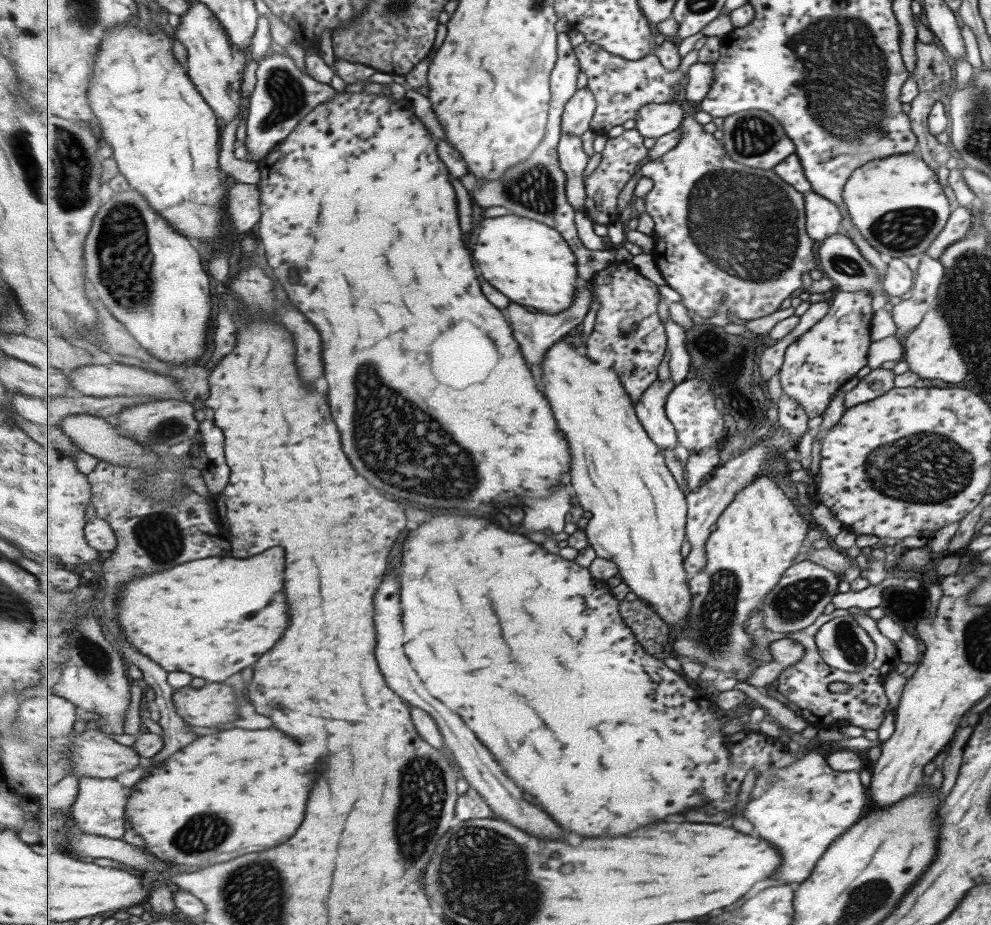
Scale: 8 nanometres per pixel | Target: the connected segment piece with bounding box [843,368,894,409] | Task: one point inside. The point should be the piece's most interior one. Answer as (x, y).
(878, 381)

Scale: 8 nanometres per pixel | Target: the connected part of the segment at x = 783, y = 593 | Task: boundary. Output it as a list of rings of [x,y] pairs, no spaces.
[[[805,559],[786,571],[780,584],[763,598],[760,606],[765,617],[764,625],[775,632],[795,633],[812,624],[823,612],[823,606],[832,602],[831,596],[837,592],[837,578],[823,566]]]

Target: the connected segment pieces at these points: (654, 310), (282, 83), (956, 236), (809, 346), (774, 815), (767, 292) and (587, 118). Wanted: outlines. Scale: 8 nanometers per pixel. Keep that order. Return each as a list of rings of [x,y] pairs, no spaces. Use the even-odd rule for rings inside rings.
[[[615,262],[593,278],[601,306],[594,330],[586,342],[586,355],[605,364],[620,376],[634,403],[645,396],[659,376],[659,366],[668,353],[668,334],[659,318],[659,285],[642,275],[631,263]]]
[[[287,53],[267,55],[259,64],[256,72],[258,81],[250,98],[249,113],[246,121],[246,141],[249,160],[260,162],[273,149],[280,145],[310,112],[322,102],[338,95],[329,84],[315,80],[303,72],[295,60]]]
[[[955,205],[938,235],[924,250],[929,258],[938,260],[941,253],[954,242],[962,239],[969,232],[971,226],[971,211],[963,206]]]
[[[866,290],[834,295],[826,315],[786,350],[785,363],[780,370],[782,390],[805,408],[808,418],[821,415],[834,394],[845,387],[846,382],[866,366],[865,357],[870,344],[869,324],[873,313],[870,294]]]
[[[815,750],[805,754],[787,768],[772,768],[767,772],[759,770],[756,786],[751,793],[753,798],[749,798],[751,806],[745,814],[749,816],[749,820],[753,820],[759,836],[773,842],[781,850],[781,854],[785,854],[785,866],[781,866],[781,874],[777,874],[777,878],[801,884],[809,878],[816,862],[827,852],[828,846],[856,824],[867,800],[867,792],[863,790],[857,773],[858,771],[833,770],[827,759]]]
[[[686,111],[686,117],[681,126],[683,136],[681,142],[678,142],[673,150],[655,160],[647,160],[639,168],[643,177],[650,178],[654,182],[651,192],[644,197],[646,212],[651,215],[656,224],[656,247],[652,255],[657,261],[657,266],[659,266],[659,270],[665,277],[667,285],[680,294],[683,298],[681,302],[689,310],[694,311],[699,316],[708,319],[721,312],[725,314],[730,312],[747,321],[769,316],[769,314],[773,314],[773,312],[785,307],[789,298],[799,292],[801,286],[803,286],[803,274],[808,273],[811,268],[817,266],[815,258],[813,258],[813,239],[810,239],[809,234],[806,233],[805,195],[788,182],[784,182],[784,179],[774,169],[756,169],[735,162],[729,151],[726,150],[724,141],[715,138],[712,133],[705,133],[703,126],[695,120],[693,115],[694,111]]]
[[[587,86],[580,88],[567,103],[561,122],[562,132],[581,136],[591,130],[596,108],[595,93]]]

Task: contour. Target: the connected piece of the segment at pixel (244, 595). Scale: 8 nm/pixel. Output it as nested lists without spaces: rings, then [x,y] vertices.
[[[272,548],[248,559],[238,559],[233,556],[201,558],[197,562],[189,562],[185,566],[177,566],[173,570],[157,572],[157,574],[143,576],[143,578],[137,578],[137,580],[129,582],[129,586],[125,586],[125,594],[121,594],[119,622],[121,622],[127,638],[133,642],[133,646],[139,648],[143,654],[149,654],[149,658],[153,658],[155,662],[161,662],[161,666],[165,667],[165,670],[169,672],[177,672],[177,670],[179,672],[188,672],[194,677],[205,678],[211,683],[221,683],[223,680],[227,680],[229,676],[249,668],[249,664],[253,664],[265,652],[269,652],[281,640],[285,630],[289,628],[289,602],[287,602],[283,586],[285,586],[285,550],[283,548]]]

